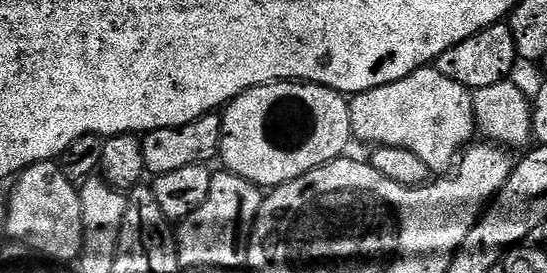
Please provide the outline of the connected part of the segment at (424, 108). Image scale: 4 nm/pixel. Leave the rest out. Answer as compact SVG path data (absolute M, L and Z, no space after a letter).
M424 68L381 88L361 92L350 99L351 132L356 139L368 142L368 147L405 148L439 176L456 165L457 159L472 145L477 127L473 112L472 91L466 86L441 76L434 68Z

